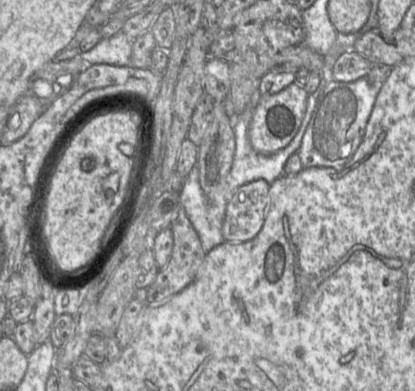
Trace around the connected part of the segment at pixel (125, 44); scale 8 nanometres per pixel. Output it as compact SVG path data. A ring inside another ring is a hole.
M122 31L110 38L103 38L90 51L81 52L81 58L88 64L131 66L133 39Z

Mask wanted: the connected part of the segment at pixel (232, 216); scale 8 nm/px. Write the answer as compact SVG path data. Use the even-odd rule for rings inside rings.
M258 179L239 187L228 202L222 225L225 242L243 243L253 239L268 212L270 184Z

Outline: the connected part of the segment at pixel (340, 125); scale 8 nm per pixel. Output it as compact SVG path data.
M373 64L365 76L353 82L338 82L332 78L323 81L319 86L320 94L297 152L302 169L341 167L353 158L390 69L390 66Z

